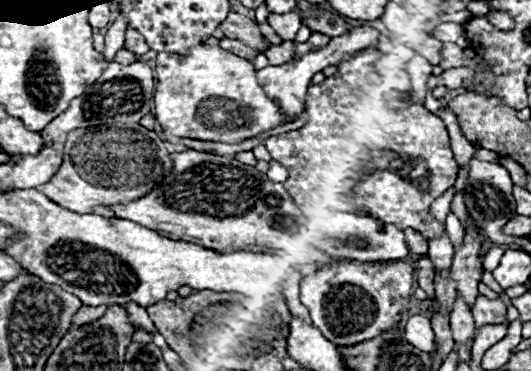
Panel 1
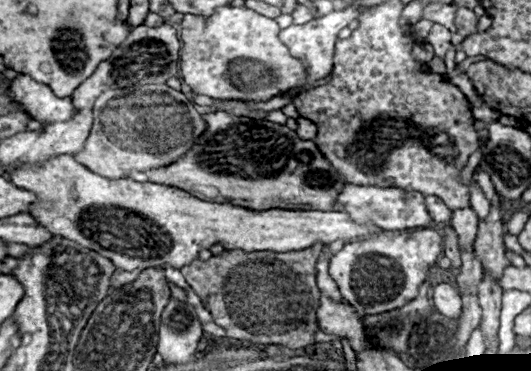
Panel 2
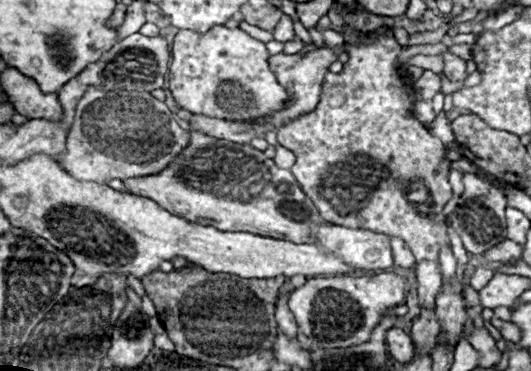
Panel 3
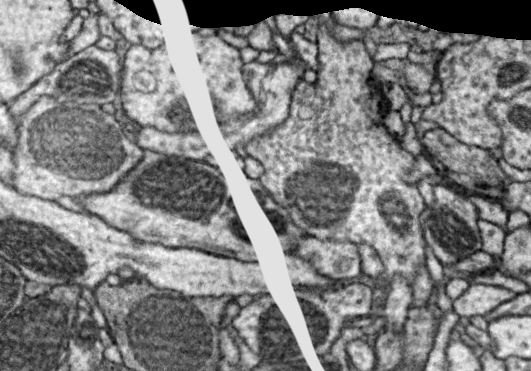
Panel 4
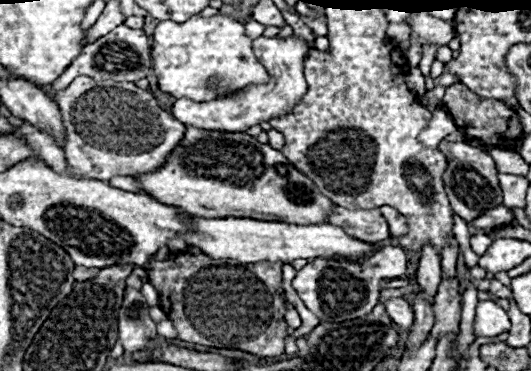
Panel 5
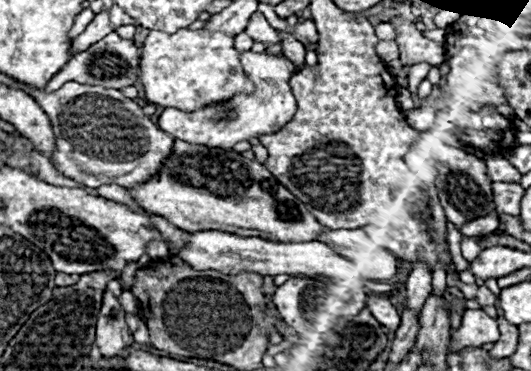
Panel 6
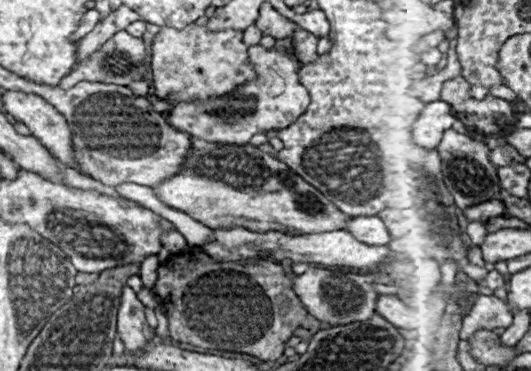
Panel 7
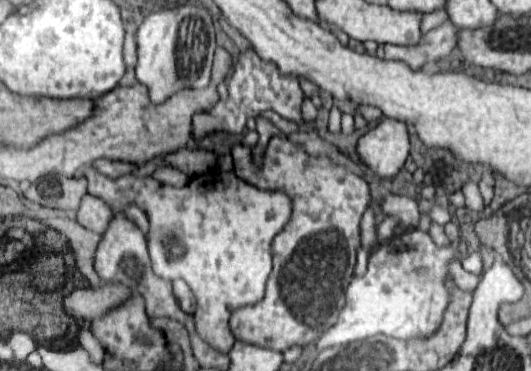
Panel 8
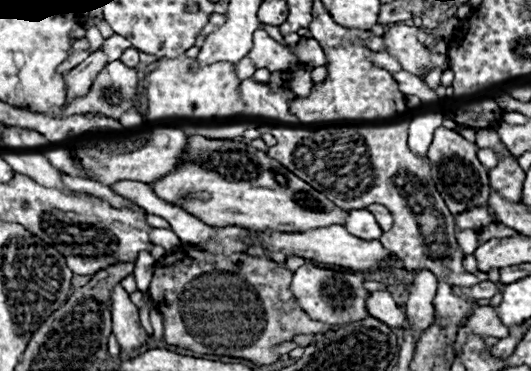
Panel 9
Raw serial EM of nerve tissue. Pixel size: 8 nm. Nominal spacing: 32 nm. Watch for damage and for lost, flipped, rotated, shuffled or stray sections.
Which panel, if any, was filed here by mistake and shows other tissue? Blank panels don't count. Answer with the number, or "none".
8

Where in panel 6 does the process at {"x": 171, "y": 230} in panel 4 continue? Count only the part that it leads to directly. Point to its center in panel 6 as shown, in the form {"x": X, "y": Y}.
{"x": 199, "y": 188}

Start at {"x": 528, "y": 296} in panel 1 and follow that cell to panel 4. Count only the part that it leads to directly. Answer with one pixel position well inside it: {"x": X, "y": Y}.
{"x": 480, "y": 337}

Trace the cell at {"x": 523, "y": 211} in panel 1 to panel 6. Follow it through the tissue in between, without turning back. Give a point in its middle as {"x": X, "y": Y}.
{"x": 507, "y": 196}

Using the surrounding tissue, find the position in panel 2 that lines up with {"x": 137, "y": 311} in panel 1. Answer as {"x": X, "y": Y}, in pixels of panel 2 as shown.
{"x": 172, "y": 274}

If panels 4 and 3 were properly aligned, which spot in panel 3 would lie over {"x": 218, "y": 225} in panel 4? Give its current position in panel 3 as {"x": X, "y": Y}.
{"x": 269, "y": 208}

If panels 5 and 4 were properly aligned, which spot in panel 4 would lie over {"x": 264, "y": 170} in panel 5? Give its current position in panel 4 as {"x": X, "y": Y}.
{"x": 222, "y": 203}

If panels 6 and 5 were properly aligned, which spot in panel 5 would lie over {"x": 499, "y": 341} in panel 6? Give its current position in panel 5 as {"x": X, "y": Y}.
{"x": 512, "y": 332}

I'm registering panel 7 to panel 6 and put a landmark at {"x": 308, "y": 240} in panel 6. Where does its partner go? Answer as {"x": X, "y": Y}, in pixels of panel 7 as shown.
{"x": 326, "y": 230}

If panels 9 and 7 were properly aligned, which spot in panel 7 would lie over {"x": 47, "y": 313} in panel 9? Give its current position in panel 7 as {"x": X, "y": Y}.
{"x": 52, "y": 309}

